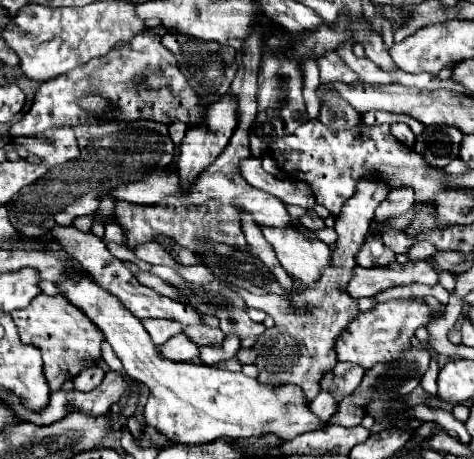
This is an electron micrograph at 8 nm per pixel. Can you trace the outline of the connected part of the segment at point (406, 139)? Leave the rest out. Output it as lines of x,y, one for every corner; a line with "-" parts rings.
393,123
393,125
391,125
391,135
393,135
397,141
405,143
407,147
413,147
413,143
415,143
415,135
413,135
413,131
409,129
409,125
405,125
405,123

